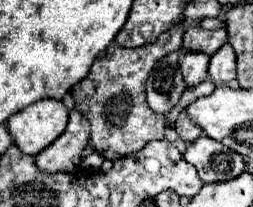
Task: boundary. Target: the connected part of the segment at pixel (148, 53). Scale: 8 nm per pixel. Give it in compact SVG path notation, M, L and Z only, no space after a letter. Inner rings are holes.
M184 21L184 25L172 27L168 33L162 33L156 43L142 45L136 49L126 49L116 45L116 41L112 41L106 49L104 59L94 61L88 77L72 89L76 107L90 121L90 129L92 129L90 145L94 151L102 153L104 159L116 161L130 153L136 153L152 139L164 139L166 117L160 117L158 113L152 113L152 109L148 109L146 79L152 67L162 57L170 55L172 51L180 51L182 33L188 27L194 25L190 21Z

